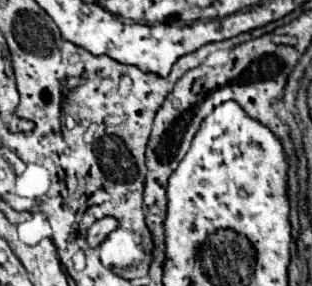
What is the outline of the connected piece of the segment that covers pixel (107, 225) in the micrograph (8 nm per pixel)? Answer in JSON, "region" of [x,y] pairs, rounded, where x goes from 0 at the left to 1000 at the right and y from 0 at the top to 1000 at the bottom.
{"region":[[[330,759],[330,766],[304,773],[279,808],[285,864],[311,864],[362,801],[375,801],[375,766],[362,766],[362,759]]]}

